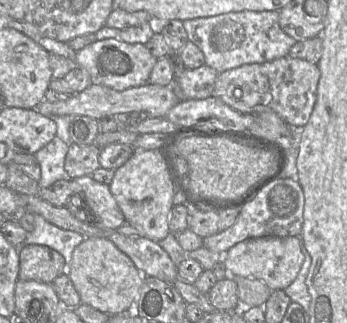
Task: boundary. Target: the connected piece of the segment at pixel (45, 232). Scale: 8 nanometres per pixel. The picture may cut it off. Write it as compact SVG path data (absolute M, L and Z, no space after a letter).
M34 214L34 229L29 232L22 244L16 245L17 253L28 244L46 245L58 251L65 259L65 272L68 270L72 254L77 245L83 240L81 234L59 228L48 222L43 216Z

